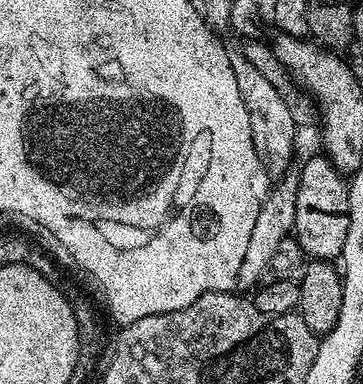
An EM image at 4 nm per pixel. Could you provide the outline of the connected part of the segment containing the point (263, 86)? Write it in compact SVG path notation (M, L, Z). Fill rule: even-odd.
M243 53L230 54L230 65L238 77L238 93L242 93L242 101L246 105L246 113L250 113L250 133L254 141L254 149L258 153L258 161L269 169L288 167L292 163L292 150L296 147L298 128L290 117L290 109L274 86L270 85L261 73L251 65Z

